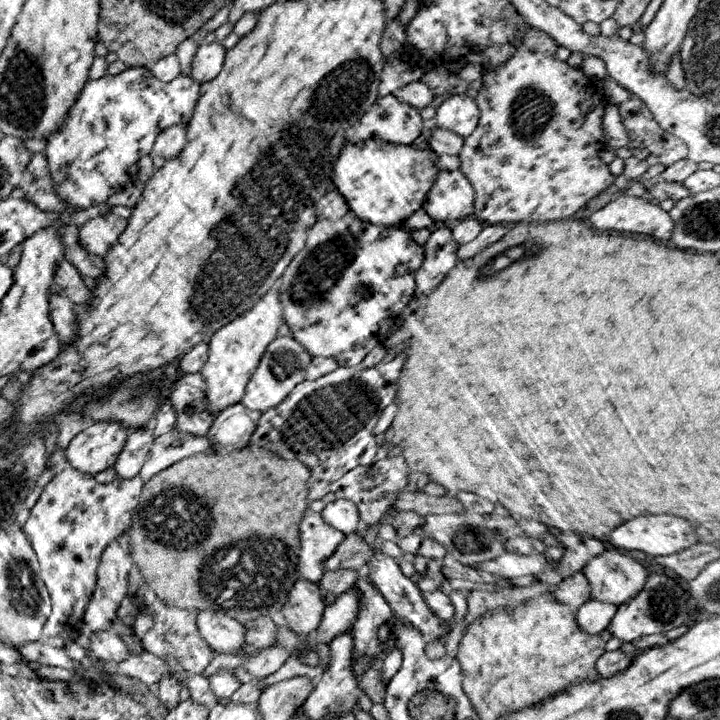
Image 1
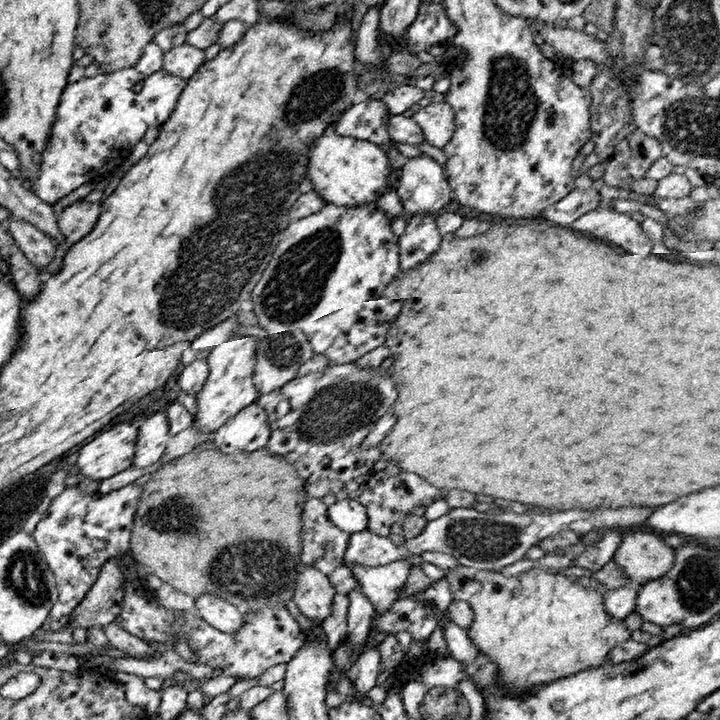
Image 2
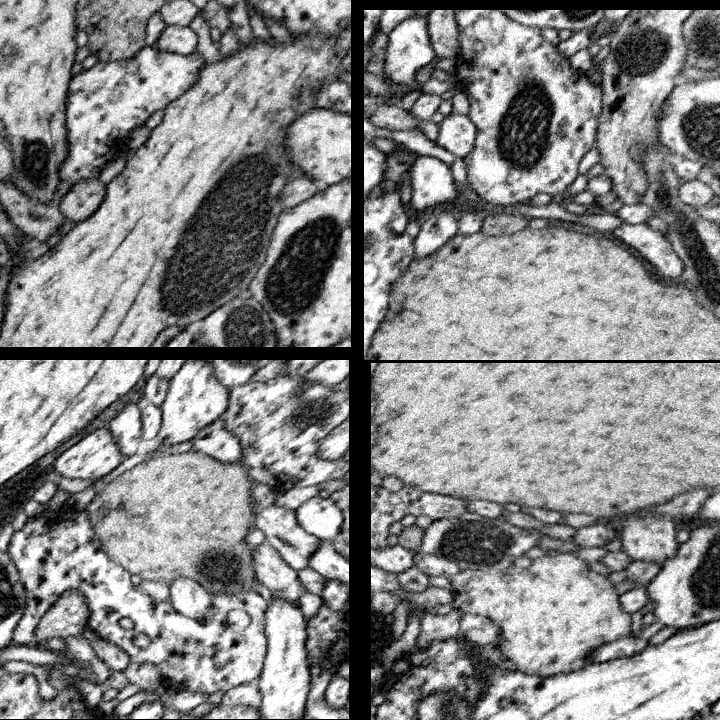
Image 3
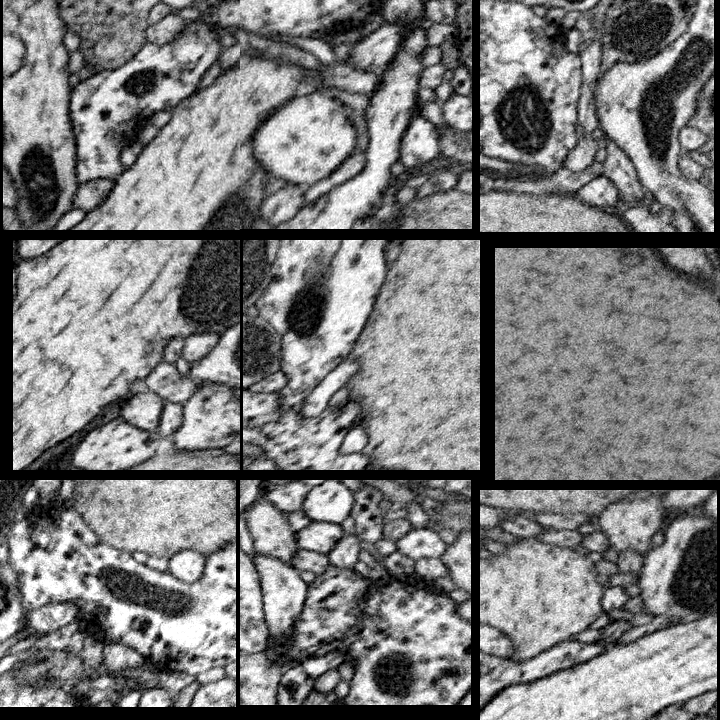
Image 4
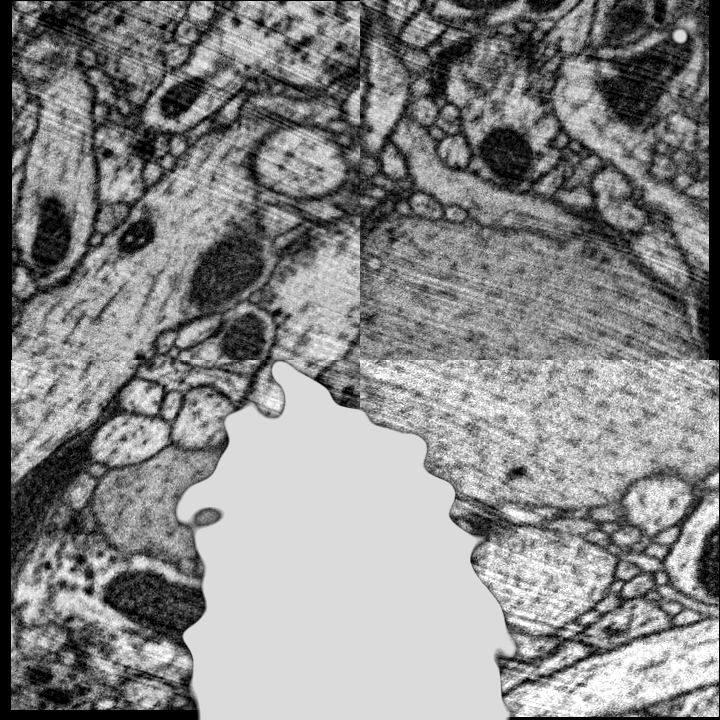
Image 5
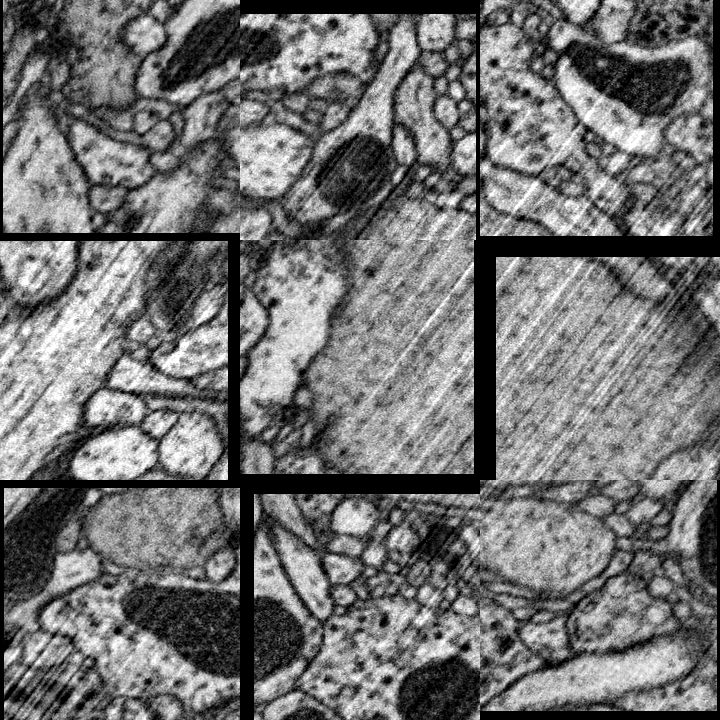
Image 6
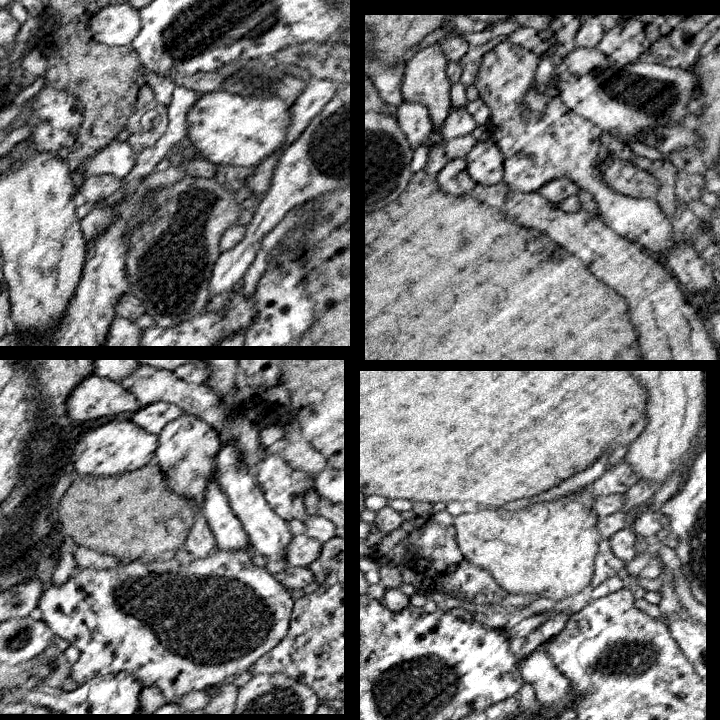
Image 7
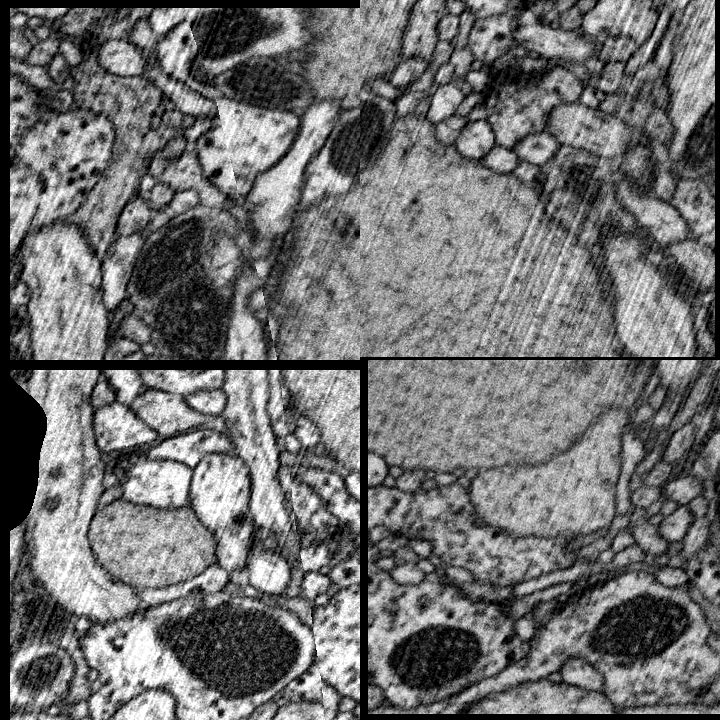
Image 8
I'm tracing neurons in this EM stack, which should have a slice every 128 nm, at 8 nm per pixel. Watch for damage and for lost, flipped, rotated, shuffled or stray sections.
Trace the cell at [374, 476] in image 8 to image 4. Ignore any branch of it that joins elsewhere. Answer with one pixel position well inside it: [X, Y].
[328, 502]

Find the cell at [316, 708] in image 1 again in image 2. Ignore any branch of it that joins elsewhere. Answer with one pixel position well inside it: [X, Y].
[359, 609]

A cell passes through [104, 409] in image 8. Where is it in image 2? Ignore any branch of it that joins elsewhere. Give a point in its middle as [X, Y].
[152, 437]

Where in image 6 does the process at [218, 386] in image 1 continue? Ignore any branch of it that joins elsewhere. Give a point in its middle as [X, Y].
[191, 449]

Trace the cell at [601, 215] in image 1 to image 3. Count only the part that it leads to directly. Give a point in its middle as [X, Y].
[660, 255]

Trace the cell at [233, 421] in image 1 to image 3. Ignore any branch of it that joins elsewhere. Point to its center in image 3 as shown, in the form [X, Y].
[214, 441]

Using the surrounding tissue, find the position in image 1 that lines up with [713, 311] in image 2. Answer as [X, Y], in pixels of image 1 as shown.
[700, 307]

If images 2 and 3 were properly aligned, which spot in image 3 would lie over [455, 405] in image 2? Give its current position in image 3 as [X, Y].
[451, 411]

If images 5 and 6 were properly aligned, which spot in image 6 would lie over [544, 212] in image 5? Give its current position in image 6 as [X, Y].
[554, 205]

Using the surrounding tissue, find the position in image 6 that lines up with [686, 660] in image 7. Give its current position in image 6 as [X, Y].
[697, 641]

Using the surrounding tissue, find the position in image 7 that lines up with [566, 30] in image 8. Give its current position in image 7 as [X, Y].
[579, 61]

